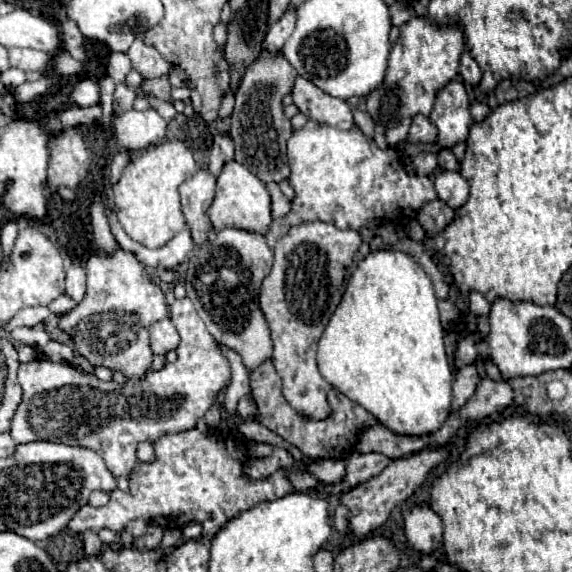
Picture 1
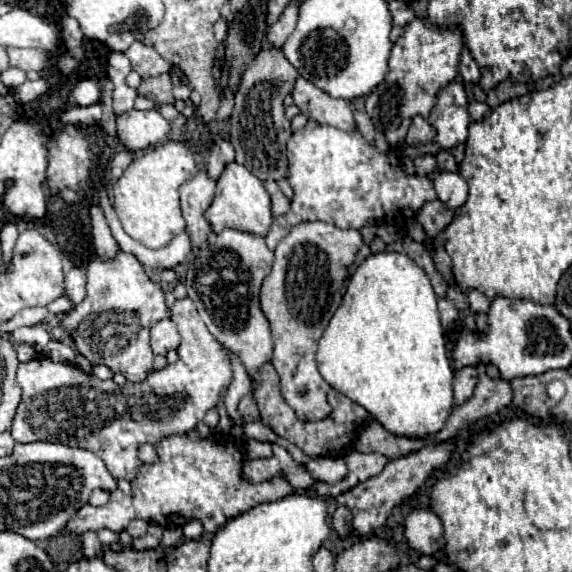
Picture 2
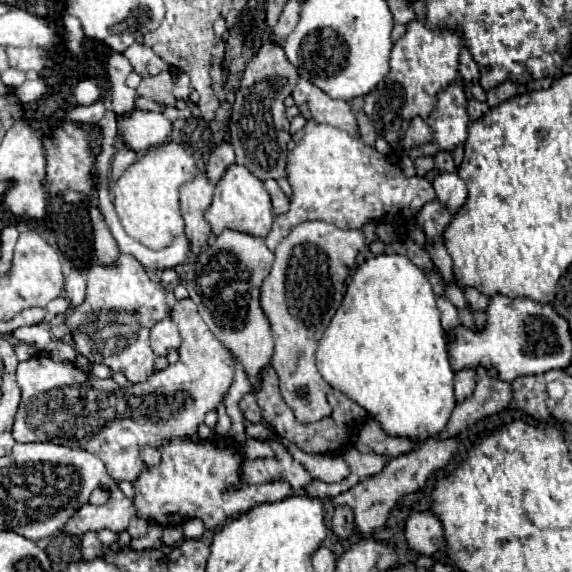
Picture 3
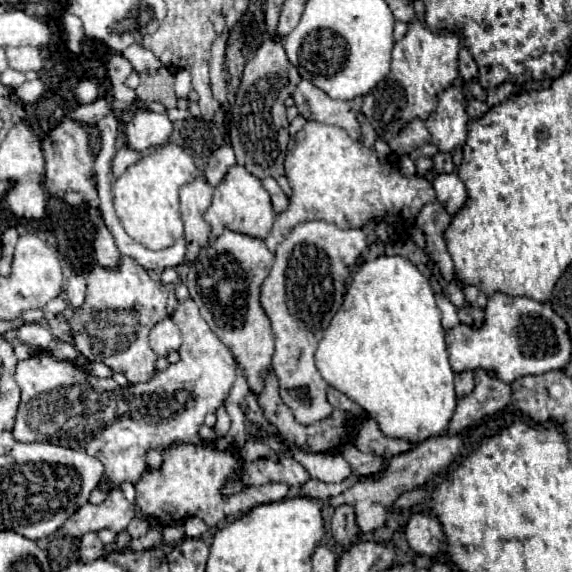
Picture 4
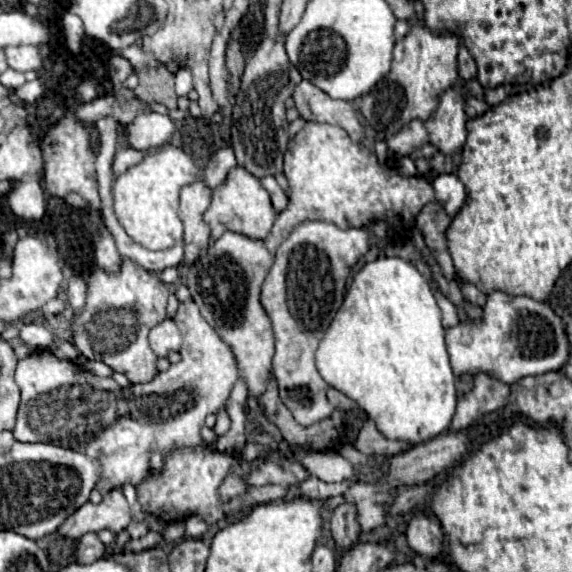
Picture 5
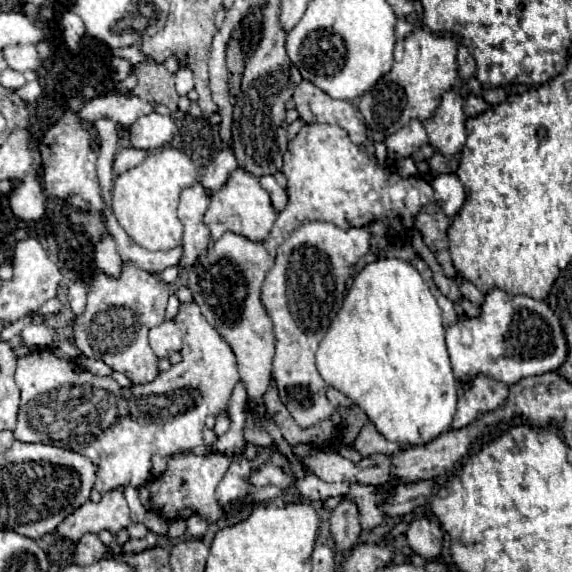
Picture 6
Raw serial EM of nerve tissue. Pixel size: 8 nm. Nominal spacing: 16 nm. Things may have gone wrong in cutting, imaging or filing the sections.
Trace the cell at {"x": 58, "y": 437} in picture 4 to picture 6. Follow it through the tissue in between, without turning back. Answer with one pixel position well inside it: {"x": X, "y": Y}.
{"x": 67, "y": 407}

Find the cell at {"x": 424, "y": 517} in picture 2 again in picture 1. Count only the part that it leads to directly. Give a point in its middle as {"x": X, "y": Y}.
{"x": 423, "y": 528}

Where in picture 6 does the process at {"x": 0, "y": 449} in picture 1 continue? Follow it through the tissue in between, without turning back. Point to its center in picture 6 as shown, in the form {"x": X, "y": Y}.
{"x": 4, "y": 441}

